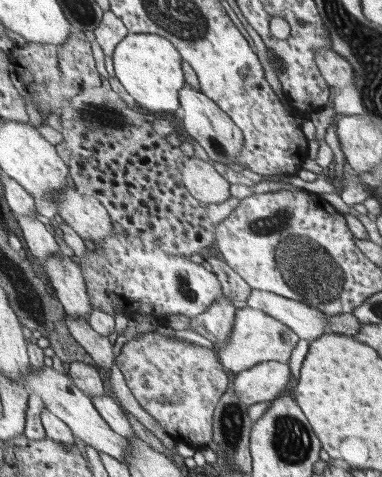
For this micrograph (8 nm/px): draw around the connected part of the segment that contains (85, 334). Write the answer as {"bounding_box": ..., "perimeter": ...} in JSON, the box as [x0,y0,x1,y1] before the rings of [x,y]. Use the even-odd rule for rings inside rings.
{"bounding_box":[65,312,119,371],"perimeter":[[[65,312],[65,322],[70,328],[71,335],[86,348],[97,365],[102,369],[108,368],[109,371],[116,365],[119,343],[113,343],[108,337],[99,334],[87,319],[71,317]]]}

